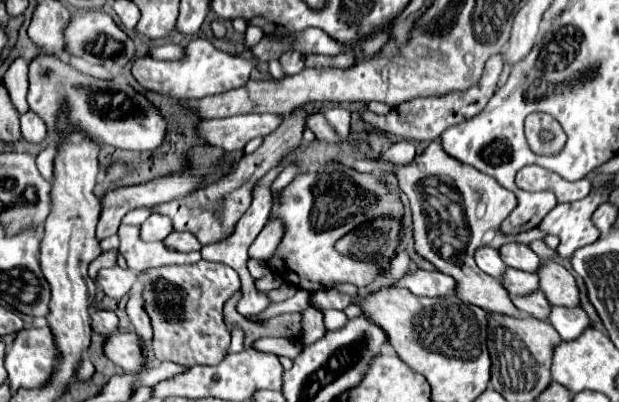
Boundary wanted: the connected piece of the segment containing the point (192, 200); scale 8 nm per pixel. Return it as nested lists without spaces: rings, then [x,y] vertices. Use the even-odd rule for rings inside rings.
[[[297,109],[293,111],[283,125],[271,133],[271,137],[265,137],[263,145],[251,153],[251,155],[243,155],[243,159],[239,161],[237,169],[223,177],[221,181],[207,185],[203,189],[197,189],[193,193],[189,193],[187,197],[179,199],[179,201],[169,201],[163,205],[155,205],[153,211],[155,213],[163,213],[167,217],[171,217],[175,231],[191,231],[201,245],[209,245],[209,243],[219,243],[223,239],[227,239],[229,235],[233,235],[237,221],[243,217],[243,213],[249,209],[251,201],[253,201],[253,187],[255,183],[269,171],[273,169],[287,153],[291,153],[293,149],[297,149],[303,143],[303,131],[307,127],[307,117],[311,113],[305,109]]]

